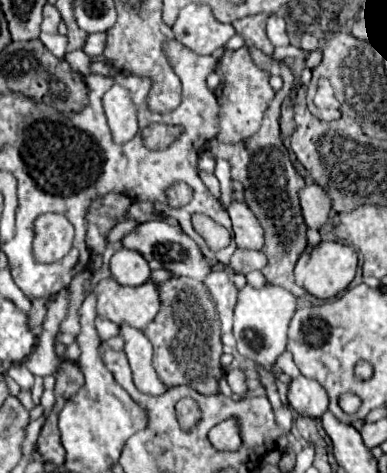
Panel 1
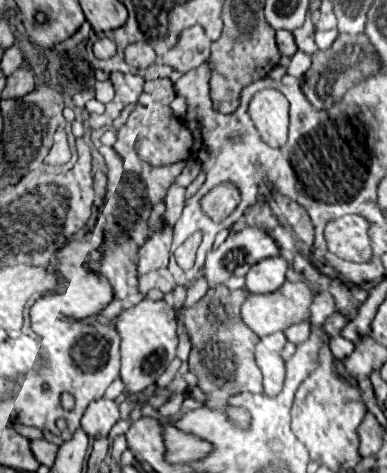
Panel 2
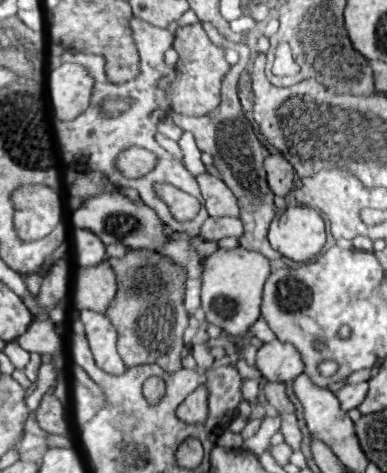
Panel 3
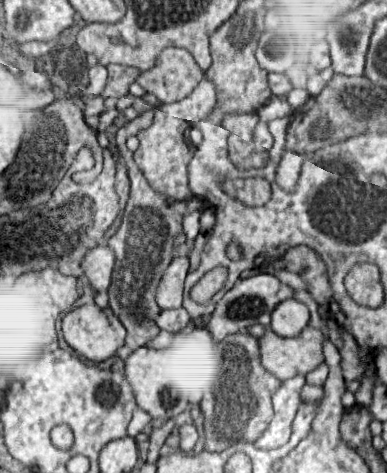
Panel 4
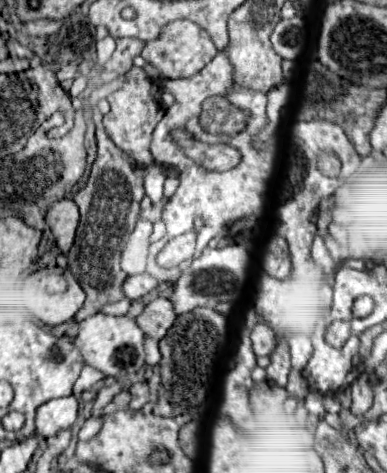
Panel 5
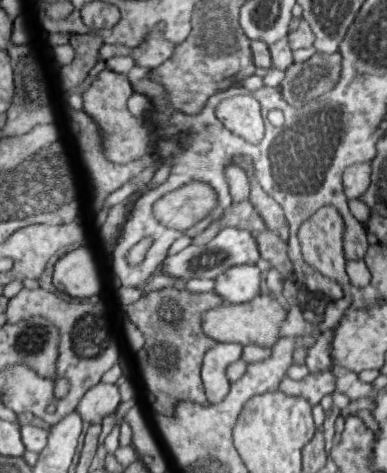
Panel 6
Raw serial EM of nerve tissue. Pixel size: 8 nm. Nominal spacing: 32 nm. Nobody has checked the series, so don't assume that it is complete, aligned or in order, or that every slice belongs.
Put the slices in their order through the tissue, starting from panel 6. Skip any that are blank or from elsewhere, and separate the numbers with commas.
6, 2, 3, 1, 4, 5

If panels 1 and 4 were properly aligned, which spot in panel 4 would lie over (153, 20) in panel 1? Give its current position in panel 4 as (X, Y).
(220, 63)

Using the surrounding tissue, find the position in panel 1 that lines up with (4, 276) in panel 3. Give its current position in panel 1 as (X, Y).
(15, 297)

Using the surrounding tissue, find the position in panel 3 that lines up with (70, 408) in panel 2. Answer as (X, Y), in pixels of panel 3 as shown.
(316, 352)

